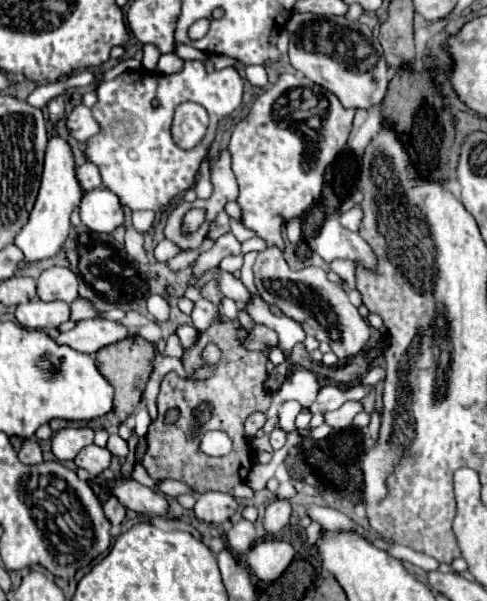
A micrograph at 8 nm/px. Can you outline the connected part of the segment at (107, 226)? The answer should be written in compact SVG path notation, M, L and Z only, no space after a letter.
M110 190L86 192L80 202L80 220L94 232L114 232L124 224L124 206Z

